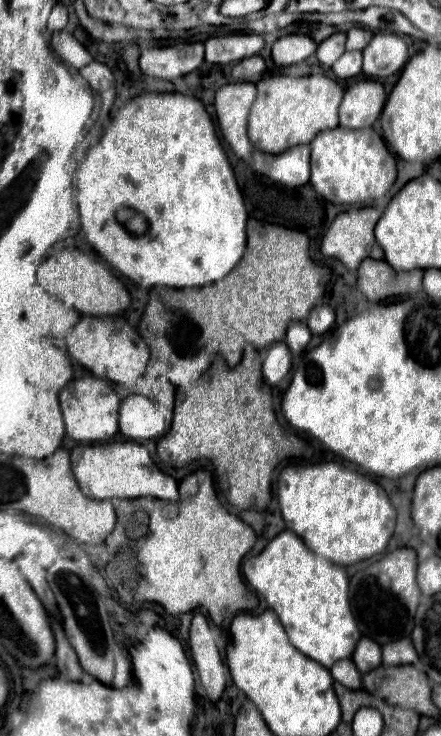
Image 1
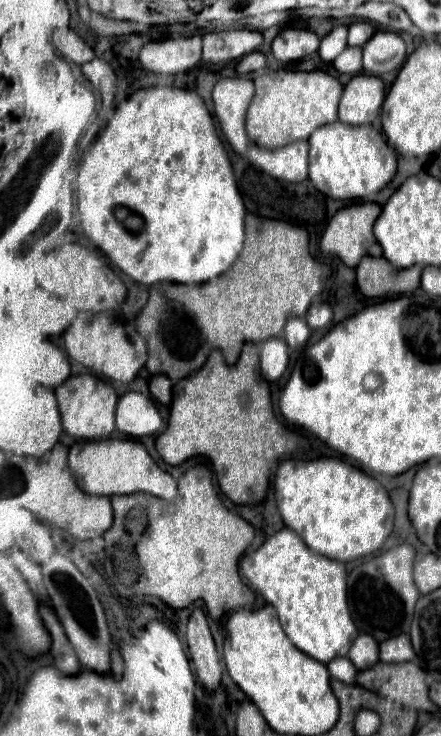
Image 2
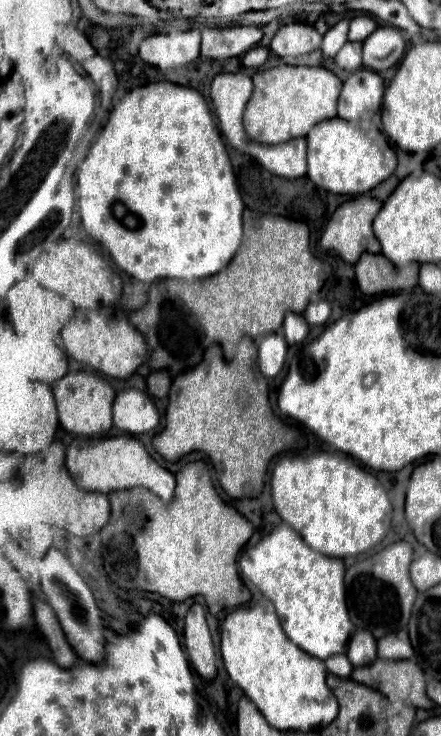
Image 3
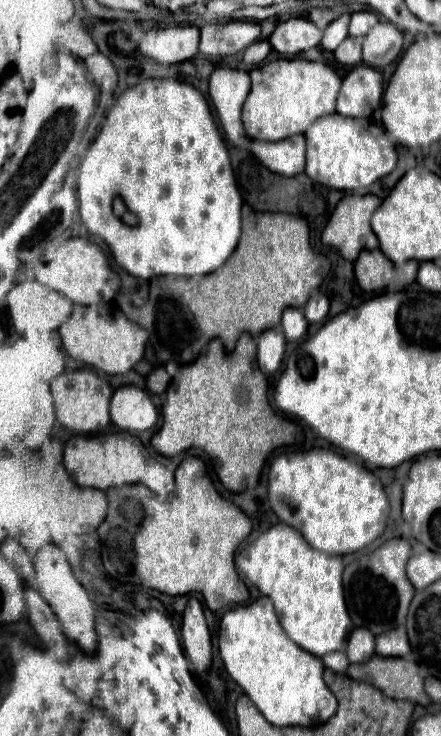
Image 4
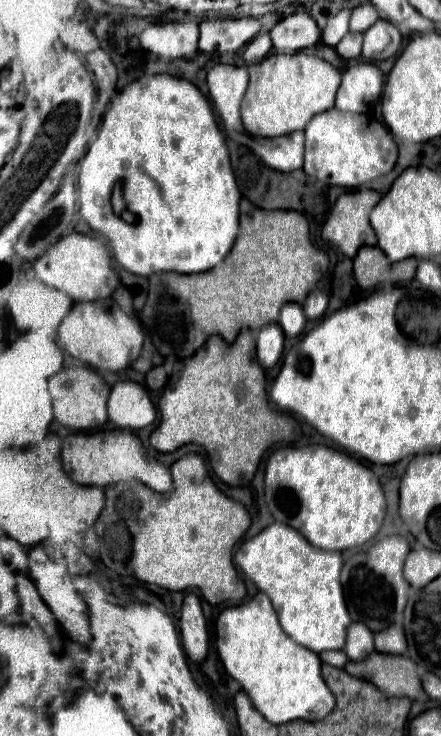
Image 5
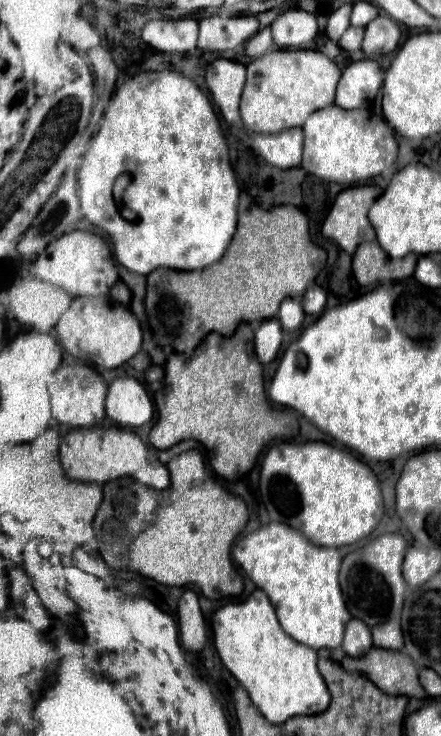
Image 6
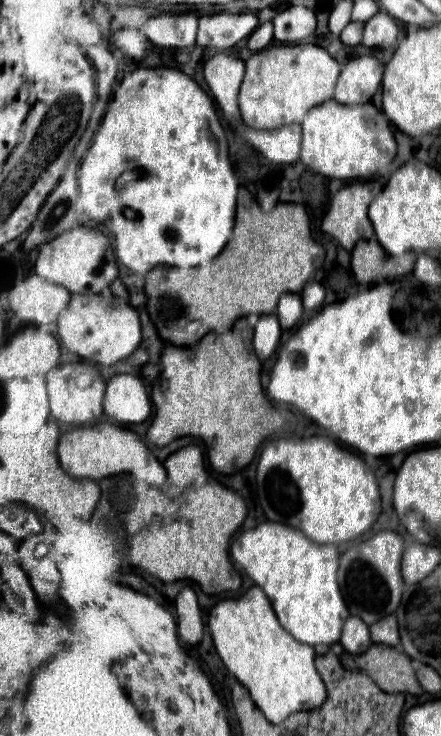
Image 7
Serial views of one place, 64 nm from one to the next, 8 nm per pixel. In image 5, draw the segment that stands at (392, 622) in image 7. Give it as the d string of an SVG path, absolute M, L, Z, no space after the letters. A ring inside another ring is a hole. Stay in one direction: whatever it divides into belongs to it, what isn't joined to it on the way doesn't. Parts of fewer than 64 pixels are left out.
M394 624L392 628L386 628L384 632L374 634L374 644L376 644L376 652L404 654L408 650L406 636L404 636L404 626Z

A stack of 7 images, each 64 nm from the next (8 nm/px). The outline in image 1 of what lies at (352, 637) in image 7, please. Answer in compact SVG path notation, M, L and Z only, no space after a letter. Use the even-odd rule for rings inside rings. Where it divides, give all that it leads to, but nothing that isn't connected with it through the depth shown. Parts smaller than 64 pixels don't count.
M368 636L360 638L360 644L356 644L356 652L352 654L352 662L360 672L370 672L382 666L382 646L374 640L368 640Z

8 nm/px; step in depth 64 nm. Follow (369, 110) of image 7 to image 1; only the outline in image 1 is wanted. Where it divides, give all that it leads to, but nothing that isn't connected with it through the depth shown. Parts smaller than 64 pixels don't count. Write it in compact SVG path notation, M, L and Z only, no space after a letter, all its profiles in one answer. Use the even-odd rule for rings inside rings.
M334 128L320 132L310 144L312 148L312 188L332 204L358 204L388 194L396 182L396 160L380 134L372 128L352 132L350 128Z

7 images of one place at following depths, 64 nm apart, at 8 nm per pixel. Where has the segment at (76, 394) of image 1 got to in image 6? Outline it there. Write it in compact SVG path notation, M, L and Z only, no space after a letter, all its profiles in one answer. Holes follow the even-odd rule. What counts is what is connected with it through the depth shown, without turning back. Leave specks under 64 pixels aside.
M88 366L58 368L48 380L48 394L52 404L52 416L60 424L66 424L72 428L92 428L106 418L104 402L108 394L108 384L102 380L102 376L96 370Z

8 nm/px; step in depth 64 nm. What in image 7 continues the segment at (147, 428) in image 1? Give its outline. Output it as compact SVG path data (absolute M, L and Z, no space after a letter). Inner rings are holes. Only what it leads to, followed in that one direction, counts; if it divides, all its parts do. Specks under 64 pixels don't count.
M130 374L114 376L106 384L104 414L118 424L140 424L148 420L152 402L142 380Z

